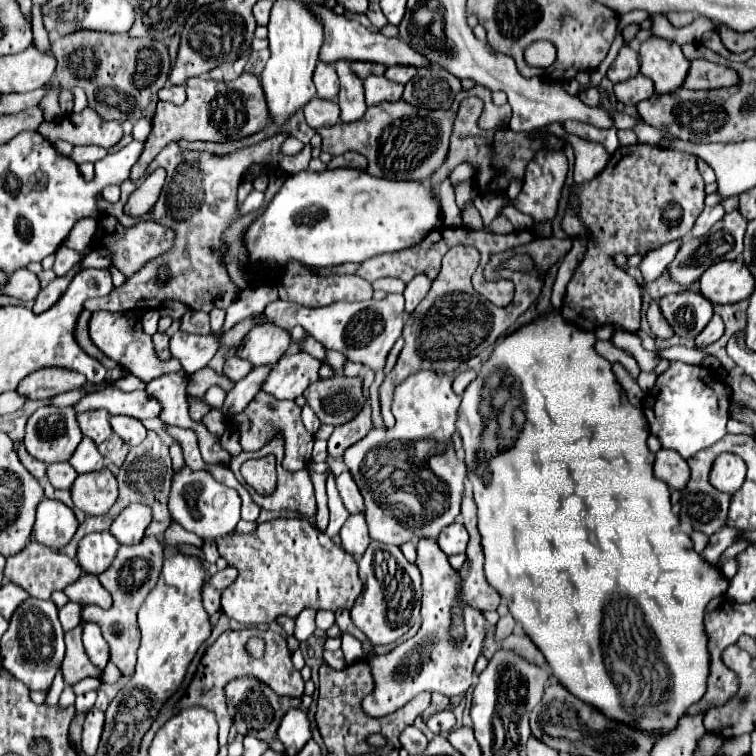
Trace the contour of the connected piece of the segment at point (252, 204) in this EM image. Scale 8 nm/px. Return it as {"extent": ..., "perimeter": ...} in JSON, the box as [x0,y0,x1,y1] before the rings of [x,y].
{"extent":[236,189,264,219],"perimeter":[[[252,189],[252,191],[250,191],[250,195],[246,197],[246,201],[238,205],[238,217],[236,217],[236,219],[244,217],[244,215],[248,215],[248,213],[258,211],[258,209],[262,207],[262,203],[264,203],[264,193],[260,193],[260,191]]]}

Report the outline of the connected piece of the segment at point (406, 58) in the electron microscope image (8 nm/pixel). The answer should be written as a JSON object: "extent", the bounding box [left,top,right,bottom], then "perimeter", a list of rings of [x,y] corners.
{"extent":[312,7,432,69],"perimeter":[[[312,7],[314,13],[322,19],[324,23],[324,45],[320,49],[320,61],[322,63],[336,63],[340,59],[346,61],[372,61],[372,63],[382,63],[382,65],[416,65],[416,69],[432,69],[432,63],[426,57],[420,57],[420,53],[416,53],[412,49],[412,45],[408,45],[406,41],[400,41],[398,37],[384,37],[380,33],[372,33],[370,29],[362,27],[356,21],[346,19],[344,15],[336,15],[326,7]]]}

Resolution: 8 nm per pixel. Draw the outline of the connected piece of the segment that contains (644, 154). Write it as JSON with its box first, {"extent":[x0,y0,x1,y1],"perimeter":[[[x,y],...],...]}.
{"extent":[562,143,704,331],"perimeter":[[[636,143],[628,147],[620,147],[616,153],[612,153],[608,165],[600,175],[594,179],[572,185],[570,195],[578,197],[580,207],[572,209],[568,205],[564,217],[562,217],[562,229],[568,237],[580,237],[586,239],[586,253],[576,267],[564,295],[562,303],[562,317],[570,321],[572,325],[594,331],[602,327],[604,323],[620,323],[630,331],[640,329],[640,315],[642,315],[642,289],[638,289],[638,281],[630,277],[624,269],[620,269],[614,261],[614,255],[622,253],[626,257],[632,257],[636,253],[648,253],[658,249],[660,245],[686,237],[688,231],[692,229],[694,221],[704,209],[704,179],[696,167],[696,155],[690,153],[676,153],[670,149],[662,149],[656,145],[646,145],[646,143]]]}

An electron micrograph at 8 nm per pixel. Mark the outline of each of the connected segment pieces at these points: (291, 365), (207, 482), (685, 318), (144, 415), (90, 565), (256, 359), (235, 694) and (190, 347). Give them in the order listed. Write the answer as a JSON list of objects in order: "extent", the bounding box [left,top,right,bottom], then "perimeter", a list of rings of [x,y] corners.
[{"extent":[264,353,323,399],"perimeter":[[[286,353],[274,367],[268,379],[264,381],[264,391],[276,399],[296,399],[300,397],[310,383],[319,379],[318,370],[323,365],[310,354]]]},{"extent":[168,465,240,539],"perimeter":[[[184,465],[172,477],[168,511],[172,515],[172,521],[180,523],[186,531],[192,531],[202,539],[218,539],[232,533],[240,521],[240,495],[234,489],[220,485],[212,473],[204,473],[204,469],[194,471]]]},{"extent":[658,291,712,339],"perimeter":[[[694,291],[666,295],[658,305],[674,333],[680,337],[694,339],[712,319],[712,303]]]},{"extent":[74,389,160,421],"perimeter":[[[104,389],[104,391],[84,395],[74,405],[76,413],[96,411],[96,409],[108,409],[110,415],[128,415],[128,417],[134,417],[140,421],[158,417],[158,413],[160,413],[158,401],[148,397],[146,391],[122,393],[118,389]]]},{"extent":[76,531,120,575],"perimeter":[[[108,531],[90,533],[80,541],[76,561],[88,575],[100,575],[114,561],[120,543]]]},{"extent":[236,323,290,367],"perimeter":[[[272,323],[254,327],[246,337],[244,345],[236,351],[238,357],[248,359],[254,367],[276,363],[290,347],[290,333]]]},{"extent":[224,677,300,753],"perimeter":[[[256,677],[232,679],[224,689],[226,689],[226,703],[230,709],[230,715],[234,717],[234,727],[238,729],[238,733],[256,735],[260,739],[266,739],[270,741],[270,747],[274,751],[284,753],[282,743],[276,739],[276,729],[288,709],[300,707],[300,697],[280,697],[272,689],[268,689],[268,685],[264,685],[262,681],[256,681]]]},{"extent":[170,331,218,375],"perimeter":[[[178,331],[170,339],[170,353],[174,359],[180,361],[180,365],[188,375],[206,367],[216,351],[218,351],[218,343],[214,337],[200,337],[200,335],[188,335],[184,331]]]}]

